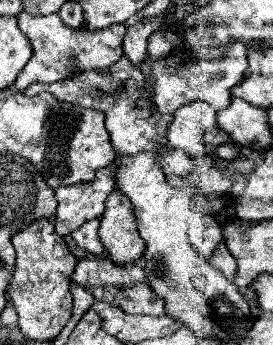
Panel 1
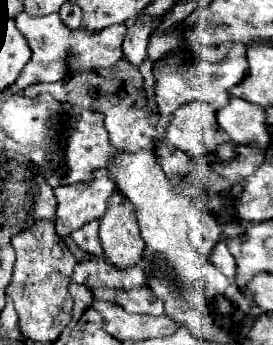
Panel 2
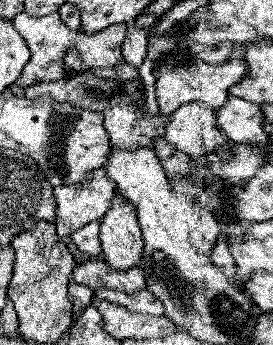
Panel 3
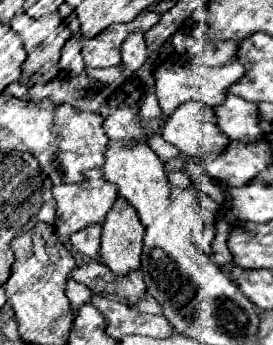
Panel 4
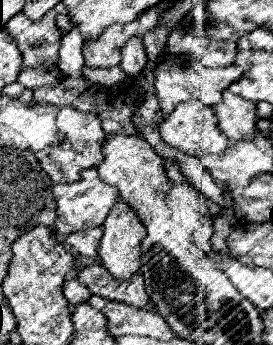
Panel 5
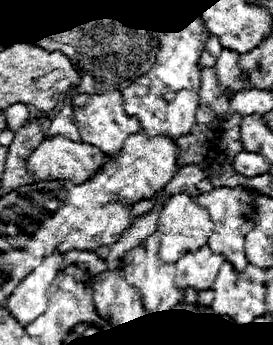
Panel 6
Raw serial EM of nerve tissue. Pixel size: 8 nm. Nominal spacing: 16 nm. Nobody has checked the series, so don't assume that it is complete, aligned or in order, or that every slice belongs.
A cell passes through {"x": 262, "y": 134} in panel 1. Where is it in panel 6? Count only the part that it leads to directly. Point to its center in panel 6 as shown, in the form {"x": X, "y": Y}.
{"x": 197, "y": 269}

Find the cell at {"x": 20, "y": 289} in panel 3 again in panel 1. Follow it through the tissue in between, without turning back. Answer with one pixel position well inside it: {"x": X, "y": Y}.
{"x": 45, "y": 264}

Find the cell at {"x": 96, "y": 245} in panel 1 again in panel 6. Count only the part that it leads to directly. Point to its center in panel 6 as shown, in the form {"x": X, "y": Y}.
{"x": 64, "y": 125}

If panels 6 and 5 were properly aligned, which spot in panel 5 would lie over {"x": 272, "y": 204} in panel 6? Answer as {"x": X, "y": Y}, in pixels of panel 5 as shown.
{"x": 174, "y": 38}

